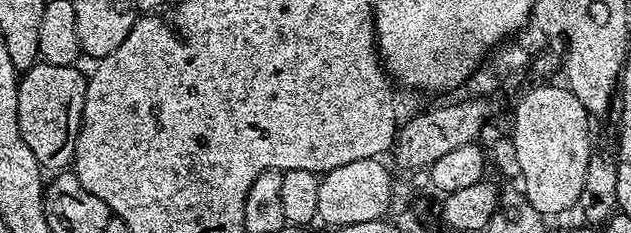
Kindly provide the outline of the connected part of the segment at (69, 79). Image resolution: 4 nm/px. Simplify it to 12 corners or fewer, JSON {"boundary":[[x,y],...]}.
{"boundary":[[39,62],[18,81],[20,134],[43,169],[73,165],[88,79]]}

